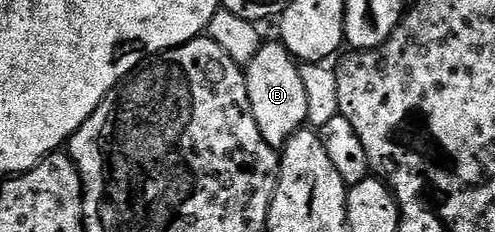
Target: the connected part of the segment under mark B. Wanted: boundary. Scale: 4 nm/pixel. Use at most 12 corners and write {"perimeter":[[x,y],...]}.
{"perimeter":[[264,41],[245,73],[253,120],[282,148],[308,125],[300,63]]}

